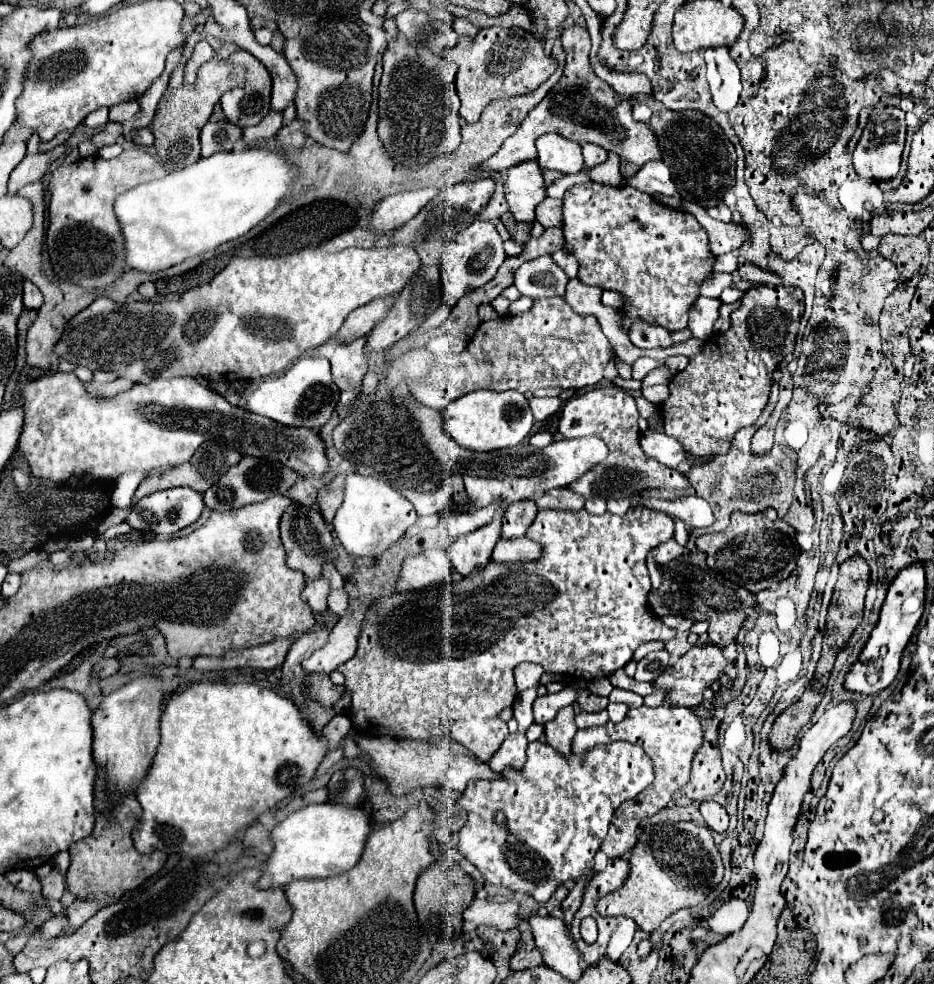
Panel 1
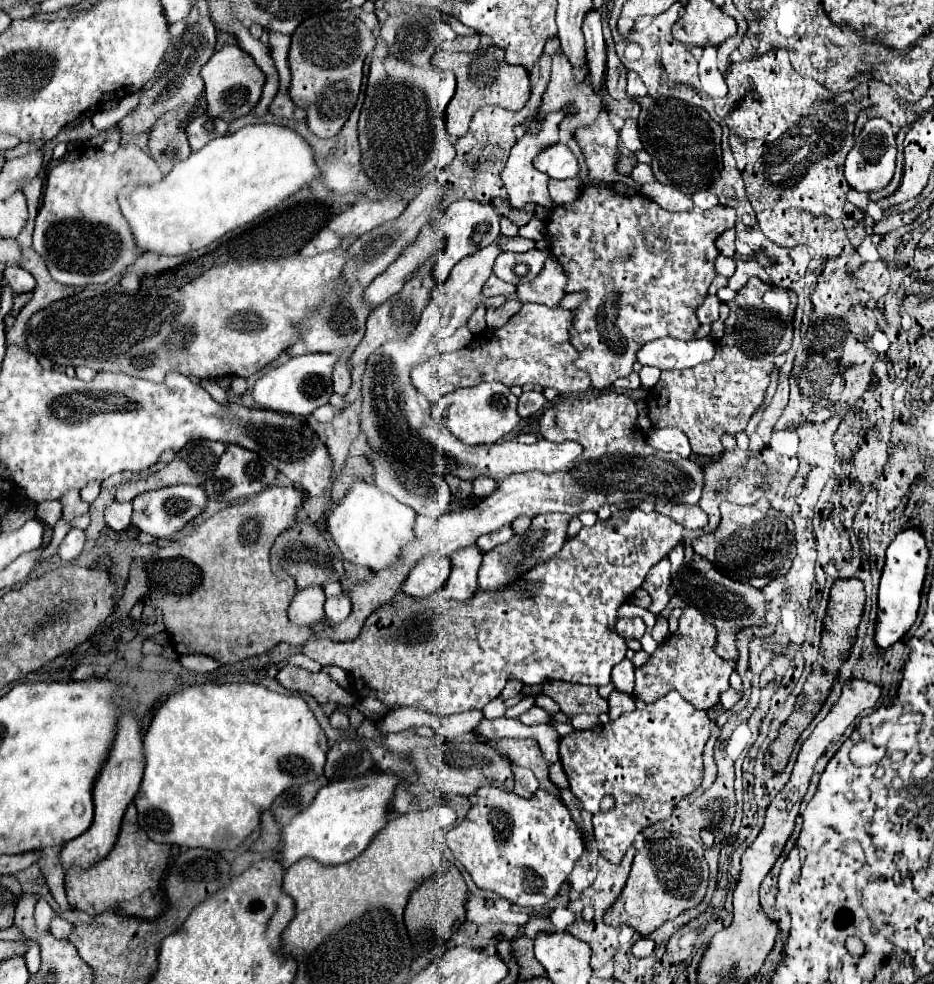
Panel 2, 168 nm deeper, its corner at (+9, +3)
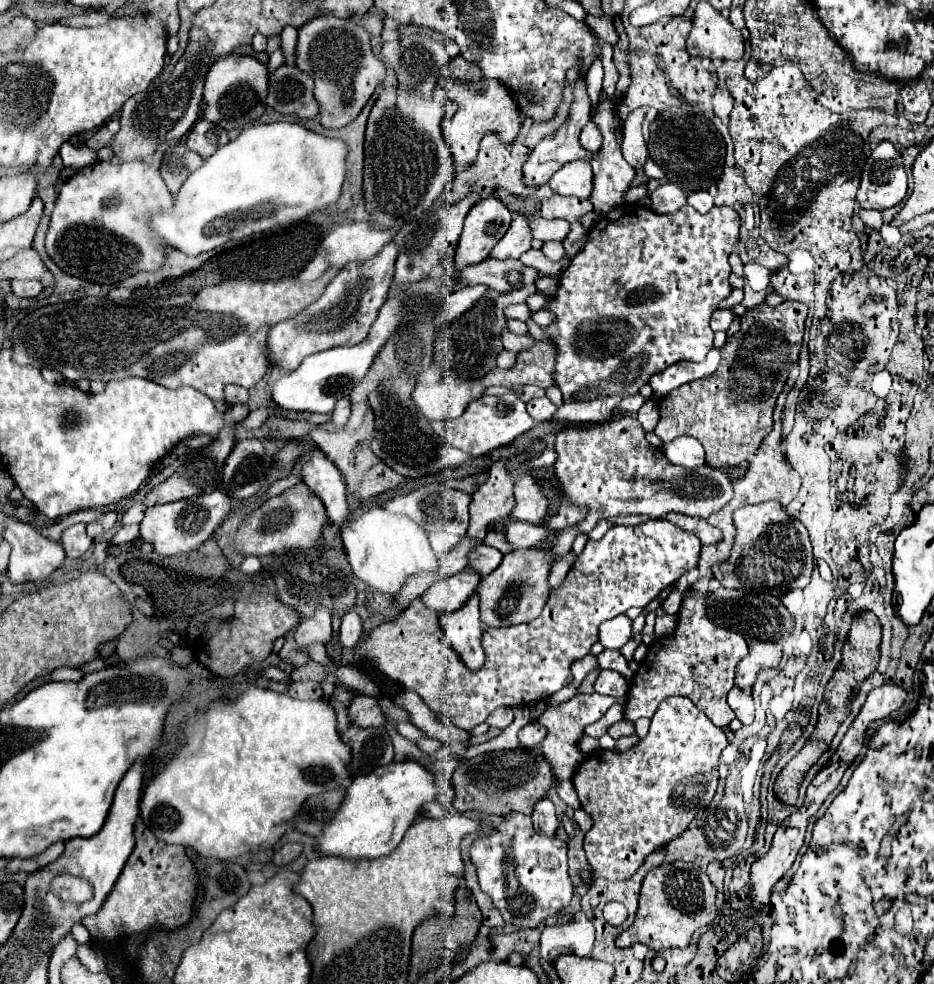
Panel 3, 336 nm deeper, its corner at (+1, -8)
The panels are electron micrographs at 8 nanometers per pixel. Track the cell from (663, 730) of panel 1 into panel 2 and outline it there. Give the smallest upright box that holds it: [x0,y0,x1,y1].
[560,691,710,863]

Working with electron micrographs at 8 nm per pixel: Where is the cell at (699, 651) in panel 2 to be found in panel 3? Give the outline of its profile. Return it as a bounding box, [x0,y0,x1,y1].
[624,586,748,728]

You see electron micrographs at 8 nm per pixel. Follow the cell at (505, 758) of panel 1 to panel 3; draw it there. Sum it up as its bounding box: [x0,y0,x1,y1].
[532,798,558,836]

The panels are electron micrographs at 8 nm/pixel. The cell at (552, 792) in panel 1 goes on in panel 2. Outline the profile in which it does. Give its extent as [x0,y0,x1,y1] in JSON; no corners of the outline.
[446,787,586,907]

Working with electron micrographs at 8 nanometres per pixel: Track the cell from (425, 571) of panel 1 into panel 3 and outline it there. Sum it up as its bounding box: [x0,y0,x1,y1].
[422,572,480,614]

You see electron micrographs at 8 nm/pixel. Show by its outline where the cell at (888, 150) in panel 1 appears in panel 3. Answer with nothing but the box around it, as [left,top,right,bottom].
[858,142,906,210]

